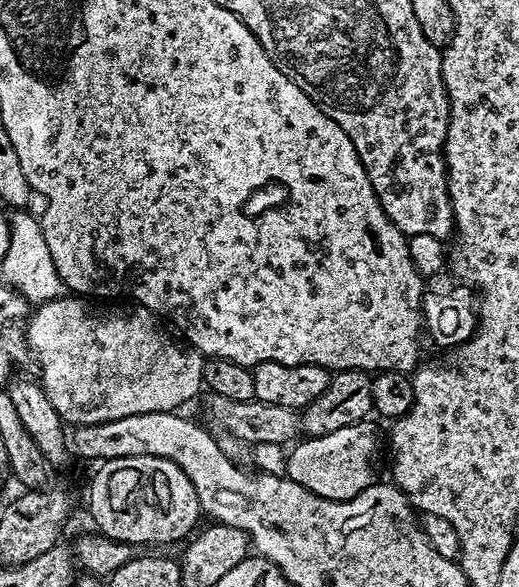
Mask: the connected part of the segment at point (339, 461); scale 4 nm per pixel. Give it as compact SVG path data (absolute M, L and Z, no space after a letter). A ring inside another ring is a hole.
M373 421L357 422L348 428L340 428L336 432L328 432L319 438L307 437L306 442L299 441L289 451L286 460L286 477L304 489L310 490L321 498L330 498L334 502L346 502L354 498L361 490L366 490L375 485L374 478L374 453L378 450L378 438L374 435Z

